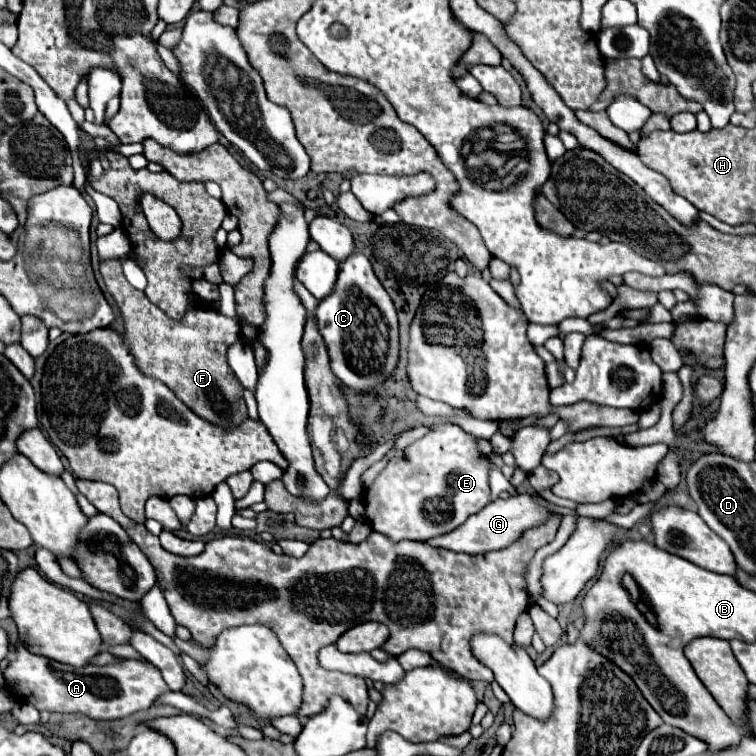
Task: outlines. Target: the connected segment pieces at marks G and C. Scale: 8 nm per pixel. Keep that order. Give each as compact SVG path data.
M520 493L516 497L506 497L506 499L496 499L492 503L488 503L478 515L472 515L470 519L466 519L466 523L446 535L428 539L426 543L430 547L440 547L440 549L448 549L448 551L456 551L456 553L468 553L468 555L478 555L478 553L488 553L488 551L496 551L496 549L504 549L510 543L514 543L526 529L546 521L548 515L554 515L550 511L546 511L542 505L538 505L532 495L528 493Z
M354 251L340 263L332 293L318 301L312 315L326 343L332 361L330 367L342 383L358 391L368 391L392 375L398 361L398 317L390 295L362 253Z

